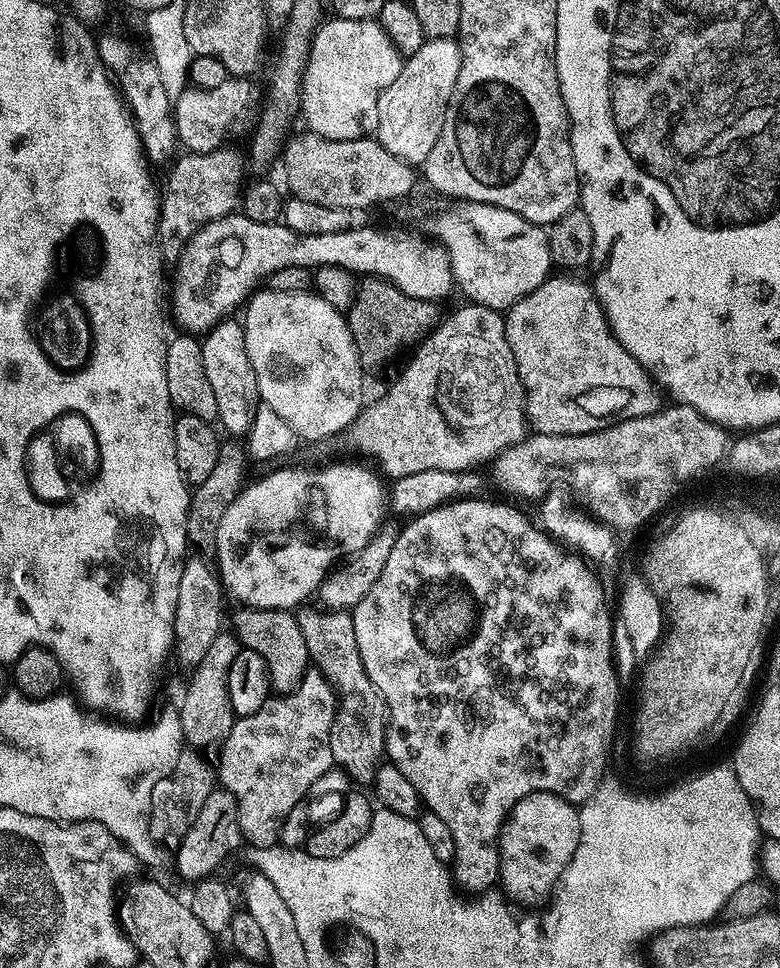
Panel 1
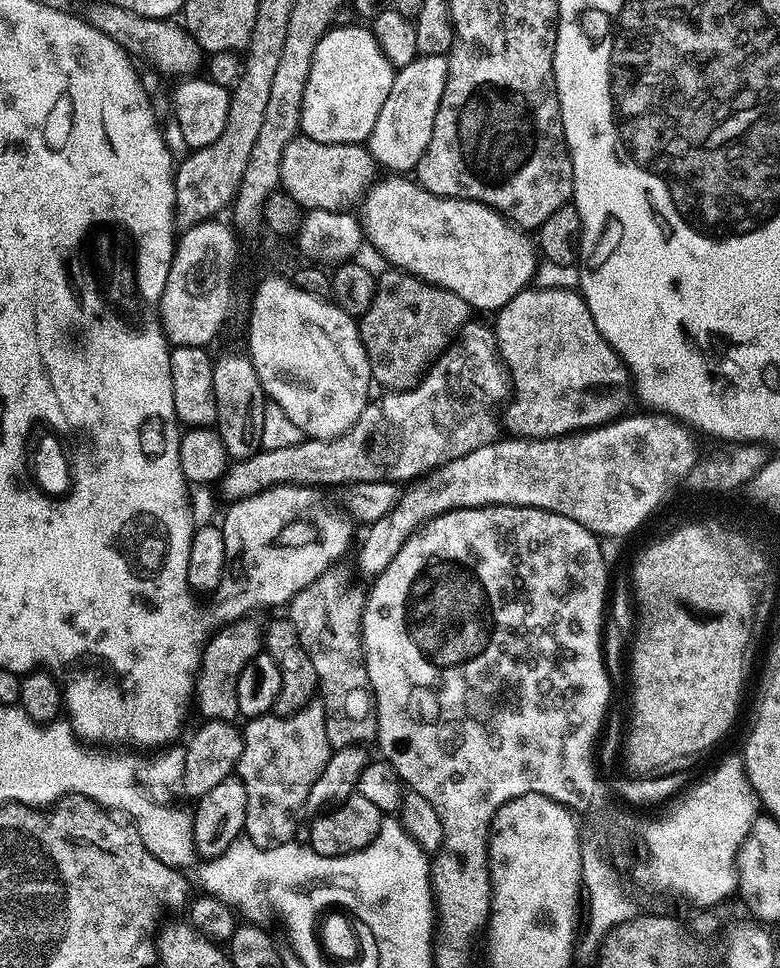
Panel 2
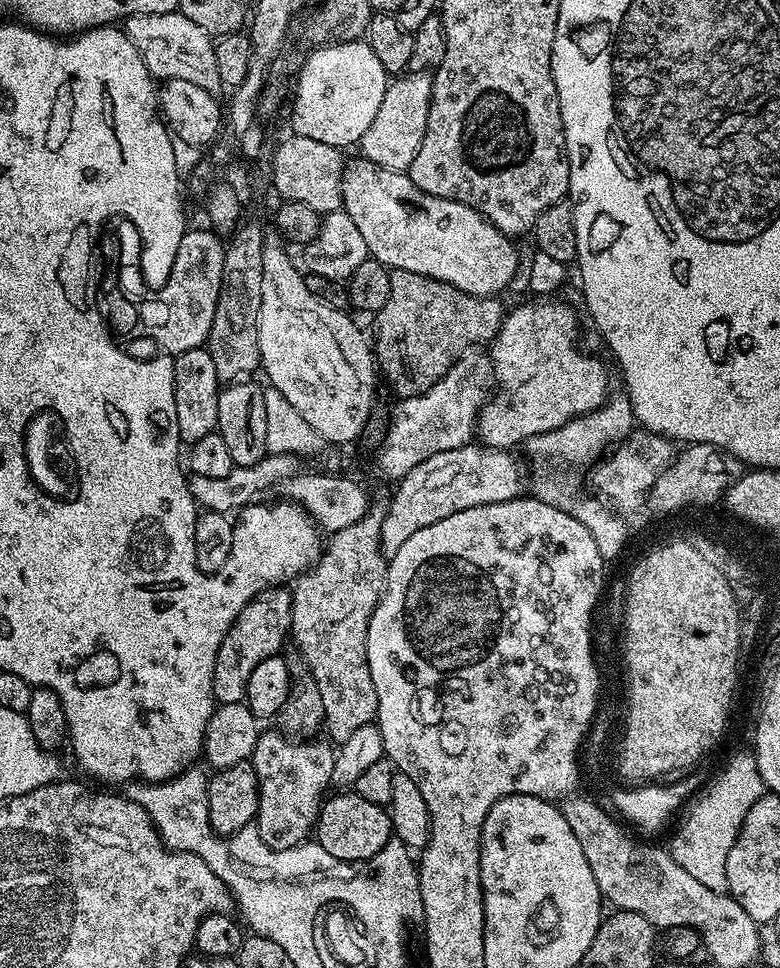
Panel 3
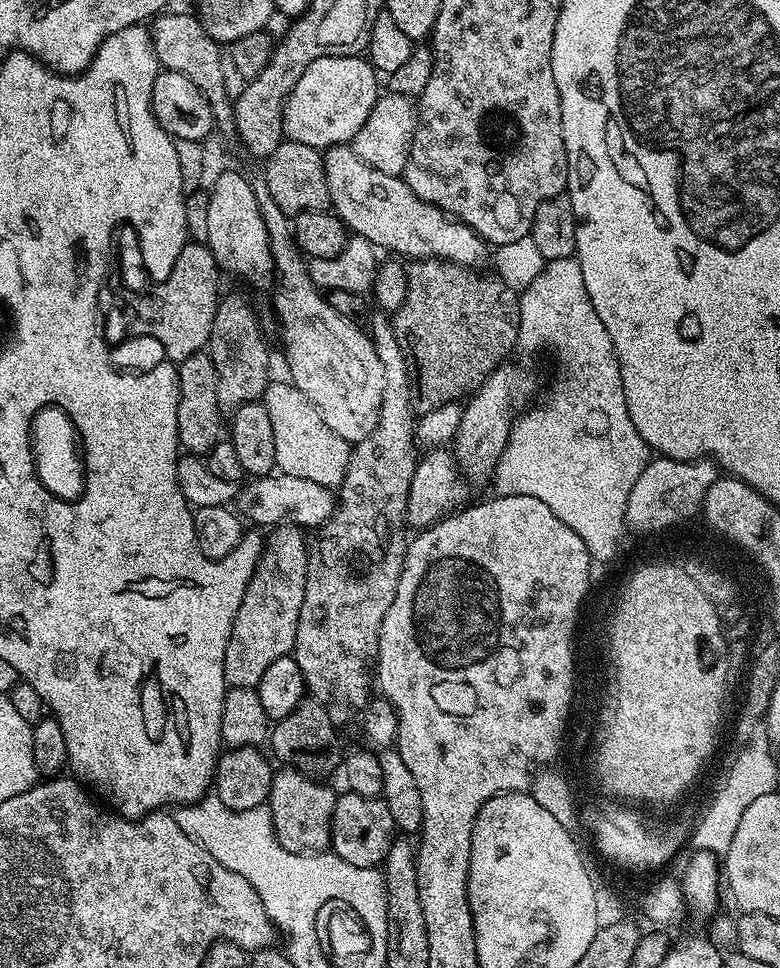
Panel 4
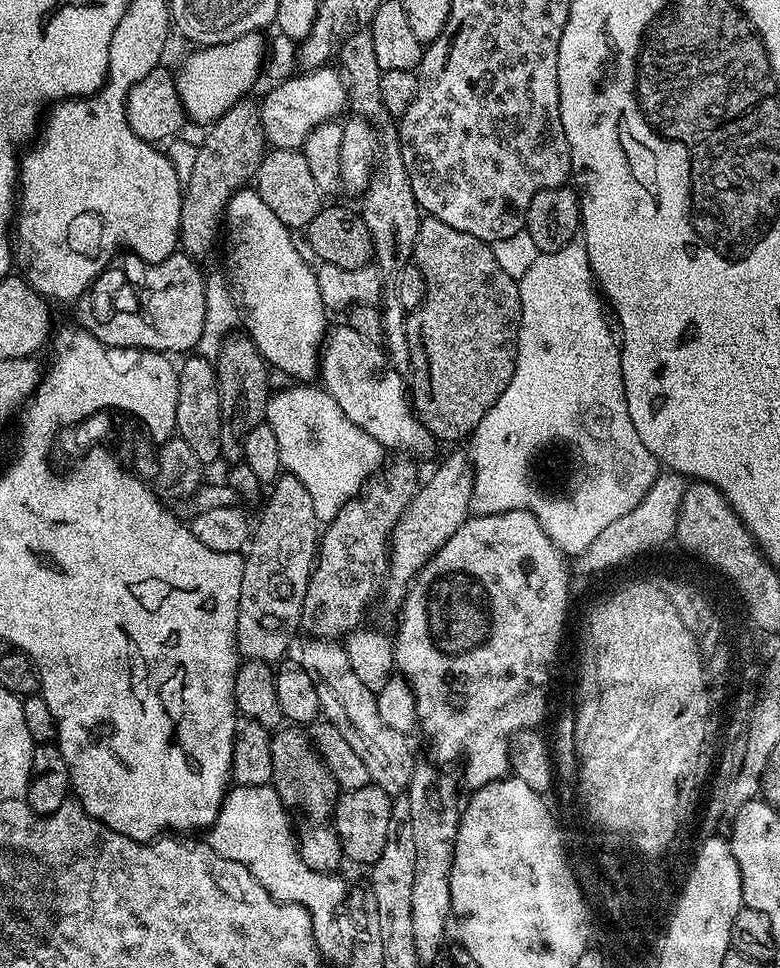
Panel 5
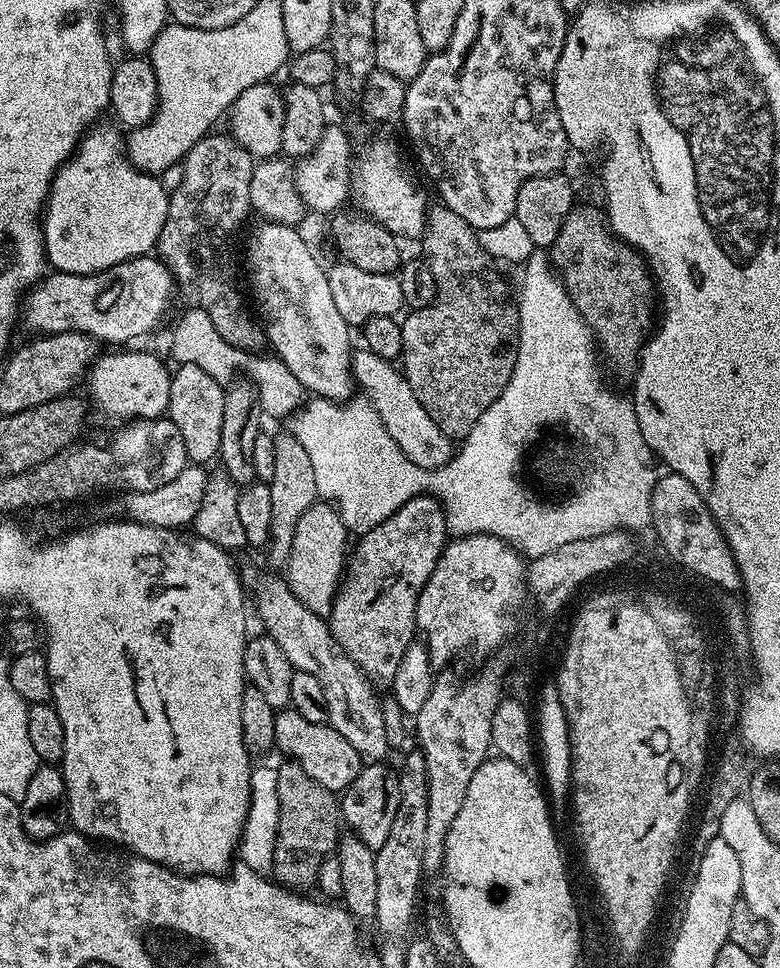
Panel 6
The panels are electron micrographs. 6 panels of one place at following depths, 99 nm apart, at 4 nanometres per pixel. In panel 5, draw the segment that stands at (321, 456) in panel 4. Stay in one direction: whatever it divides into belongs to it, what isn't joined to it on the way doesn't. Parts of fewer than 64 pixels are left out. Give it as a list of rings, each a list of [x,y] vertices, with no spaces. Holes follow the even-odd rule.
[[[292,386],[284,388],[281,392],[273,391],[268,397],[268,405],[264,411],[264,420],[274,430],[274,438],[278,442],[280,467],[287,475],[298,478],[306,486],[310,499],[314,502],[314,514],[321,522],[332,520],[357,494],[364,489],[365,484],[372,475],[385,463],[386,452],[380,443],[366,430],[354,426],[346,414],[342,414],[342,406],[334,402],[330,393],[320,386]]]

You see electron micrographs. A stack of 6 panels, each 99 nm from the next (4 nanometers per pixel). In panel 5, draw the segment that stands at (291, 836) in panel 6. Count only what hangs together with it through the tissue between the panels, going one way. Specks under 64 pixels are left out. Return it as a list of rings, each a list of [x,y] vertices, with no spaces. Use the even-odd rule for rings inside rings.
[[[303,727],[276,728],[272,732],[270,758],[274,762],[270,783],[278,798],[284,803],[285,809],[297,808],[298,811],[305,812],[308,815],[307,819],[312,822],[327,821],[335,813],[336,802],[342,791],[340,783],[324,765],[324,759],[317,754],[311,735]]]

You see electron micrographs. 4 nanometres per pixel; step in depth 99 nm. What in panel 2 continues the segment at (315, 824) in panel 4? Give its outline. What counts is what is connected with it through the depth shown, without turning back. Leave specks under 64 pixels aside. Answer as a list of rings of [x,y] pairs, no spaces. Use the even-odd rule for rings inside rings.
[[[313,698],[288,716],[254,716],[242,728],[244,745],[235,765],[235,775],[246,786],[246,822],[243,835],[259,848],[277,848],[293,843],[296,816],[314,782],[334,753],[326,738],[323,703]]]

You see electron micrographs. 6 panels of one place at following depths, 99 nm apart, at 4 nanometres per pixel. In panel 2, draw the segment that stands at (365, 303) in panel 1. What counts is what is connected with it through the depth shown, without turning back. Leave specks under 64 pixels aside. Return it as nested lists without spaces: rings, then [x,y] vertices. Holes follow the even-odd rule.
[[[387,270],[379,273],[376,282],[376,293],[370,302],[366,314],[359,317],[358,327],[362,346],[366,350],[366,358],[370,362],[372,379],[384,390],[402,392],[405,388],[412,388],[420,380],[428,365],[444,351],[452,342],[454,335],[470,320],[468,304],[458,294],[440,288],[437,284],[429,284],[411,272]]]

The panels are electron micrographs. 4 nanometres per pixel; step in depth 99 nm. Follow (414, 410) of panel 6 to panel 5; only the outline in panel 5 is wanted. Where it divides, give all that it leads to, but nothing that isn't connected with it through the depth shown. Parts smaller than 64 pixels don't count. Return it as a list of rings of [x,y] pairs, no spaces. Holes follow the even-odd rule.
[[[347,326],[333,327],[322,345],[319,379],[324,391],[331,394],[334,402],[342,406],[342,414],[354,422],[370,438],[374,438],[385,450],[397,448],[400,454],[428,452],[434,445],[434,437],[420,421],[411,403],[405,377],[387,358],[379,343],[362,338],[362,334]]]

